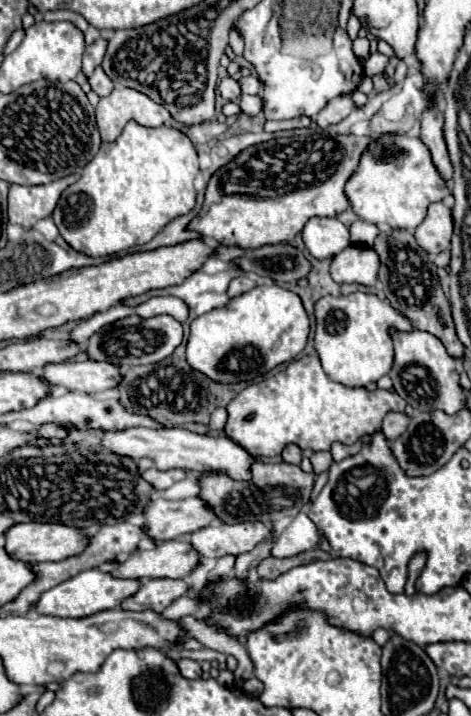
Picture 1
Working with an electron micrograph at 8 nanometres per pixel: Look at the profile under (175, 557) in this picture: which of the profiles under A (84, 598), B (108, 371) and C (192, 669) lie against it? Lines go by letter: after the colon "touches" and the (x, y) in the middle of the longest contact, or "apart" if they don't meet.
A: touches (123, 577)
B: apart
C: apart

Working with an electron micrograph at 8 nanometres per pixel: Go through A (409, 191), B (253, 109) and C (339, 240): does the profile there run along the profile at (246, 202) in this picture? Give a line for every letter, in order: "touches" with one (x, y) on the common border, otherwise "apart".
A: touches (354, 173)
B: apart
C: touches (316, 216)

